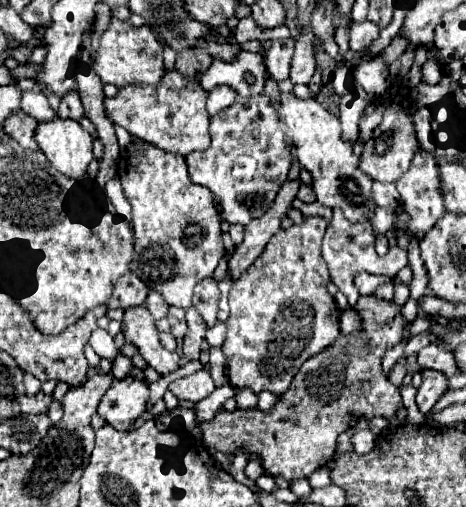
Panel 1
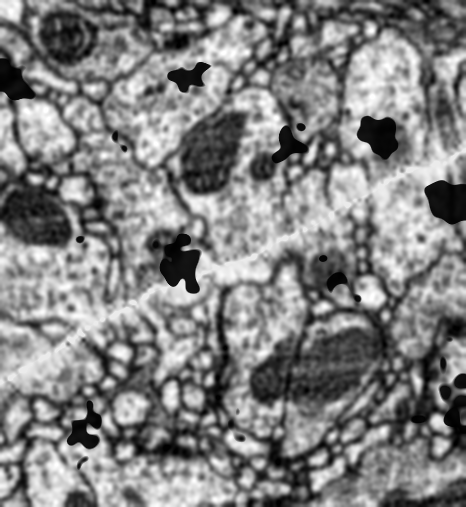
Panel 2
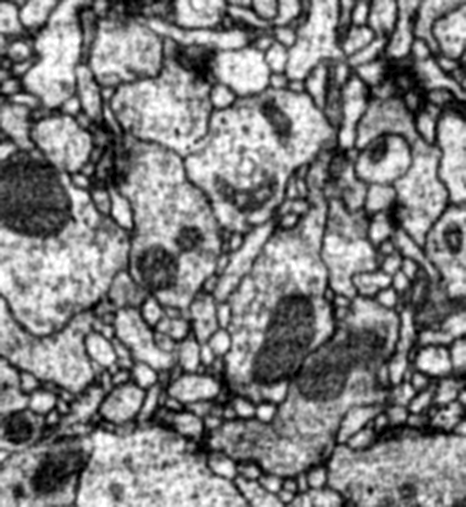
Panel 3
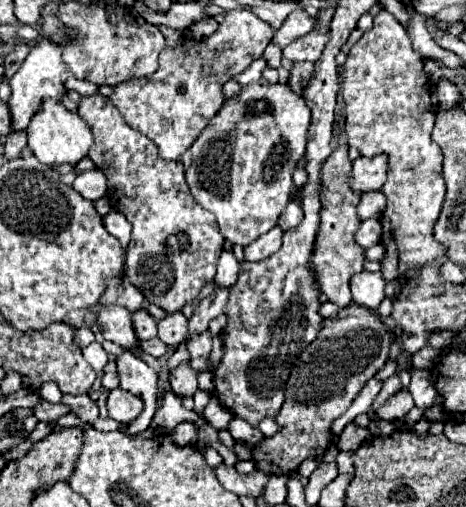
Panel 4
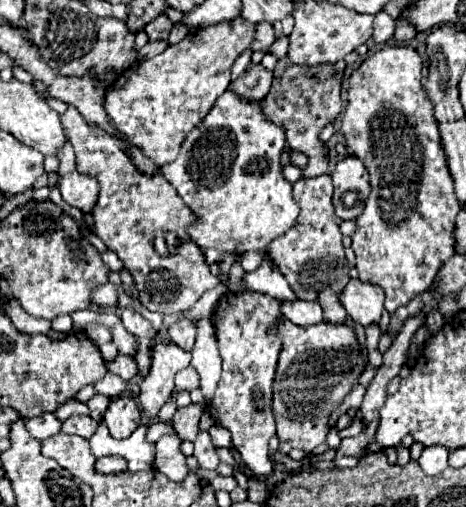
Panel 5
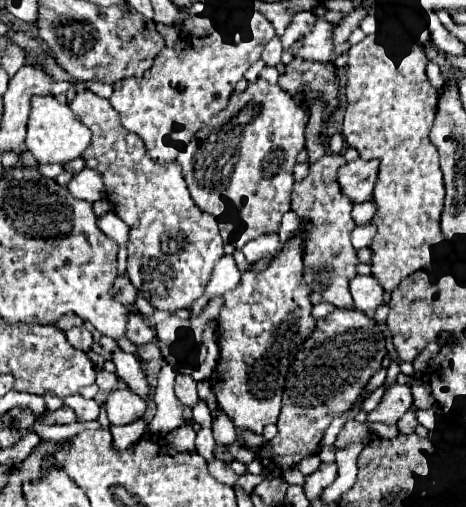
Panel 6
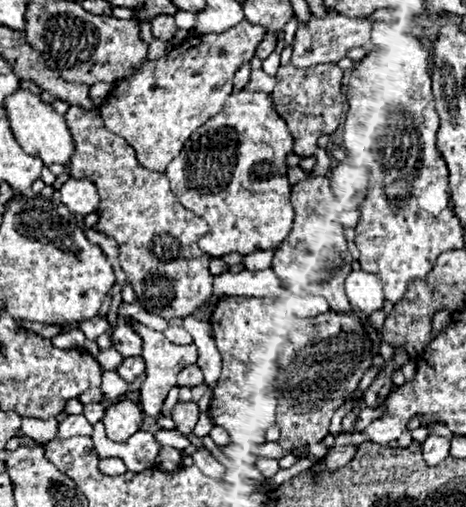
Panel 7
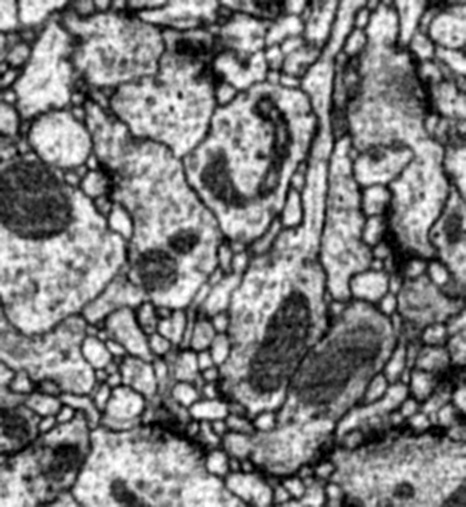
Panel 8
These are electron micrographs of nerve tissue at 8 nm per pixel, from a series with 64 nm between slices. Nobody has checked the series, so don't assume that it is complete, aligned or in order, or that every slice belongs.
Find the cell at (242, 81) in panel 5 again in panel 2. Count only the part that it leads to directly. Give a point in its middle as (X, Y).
(261, 77)

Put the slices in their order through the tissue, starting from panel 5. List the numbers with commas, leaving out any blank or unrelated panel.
5, 7, 2, 6, 4, 8, 3, 1

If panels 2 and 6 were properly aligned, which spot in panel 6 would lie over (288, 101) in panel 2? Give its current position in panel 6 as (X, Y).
(294, 98)

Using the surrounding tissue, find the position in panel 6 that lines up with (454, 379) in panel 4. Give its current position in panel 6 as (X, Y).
(454, 379)

